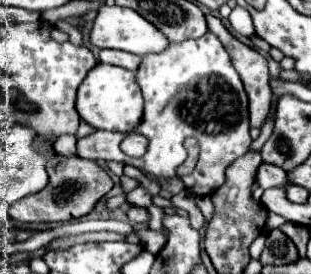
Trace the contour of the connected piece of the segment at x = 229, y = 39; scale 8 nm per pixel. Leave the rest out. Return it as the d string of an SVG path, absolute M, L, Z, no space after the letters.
M207 16L209 30L221 40L225 50L231 56L231 62L241 76L241 82L245 86L245 92L249 96L249 116L251 116L251 126L261 128L271 106L271 84L269 84L269 68L267 60L253 48L245 46L239 42L229 30L221 24L219 18Z

